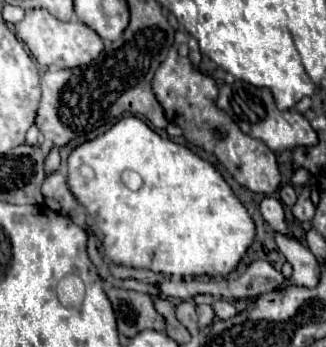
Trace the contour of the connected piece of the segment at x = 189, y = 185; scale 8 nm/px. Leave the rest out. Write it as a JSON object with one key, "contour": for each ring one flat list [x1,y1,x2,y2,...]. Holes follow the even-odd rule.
{"contour":[[130,115,114,123,96,139,84,141,68,155,68,189,74,199,88,211,102,233,100,249,116,265,150,269,154,273,194,277,194,275,228,275,244,257,254,237,252,217,222,179,220,171,194,155,188,147,162,139,142,119],[122,171,134,171,142,177,142,187,132,191,122,181]]}

